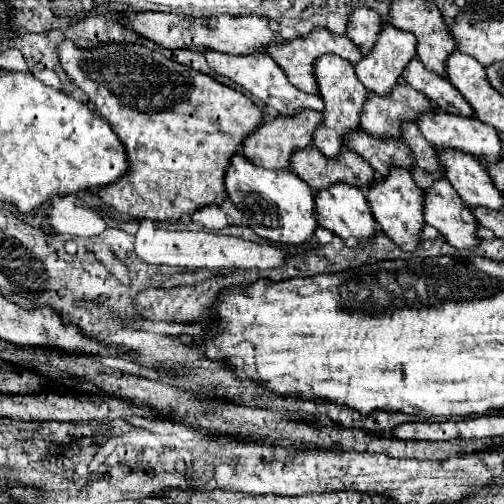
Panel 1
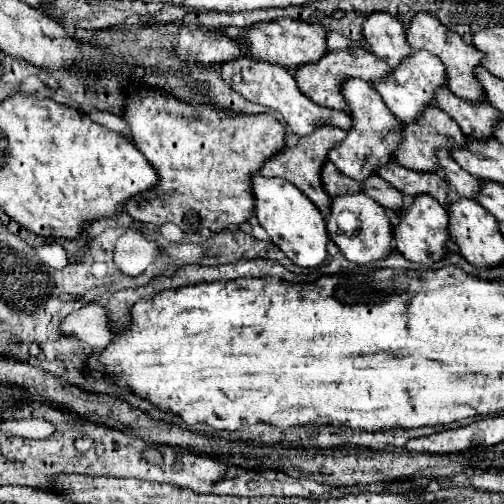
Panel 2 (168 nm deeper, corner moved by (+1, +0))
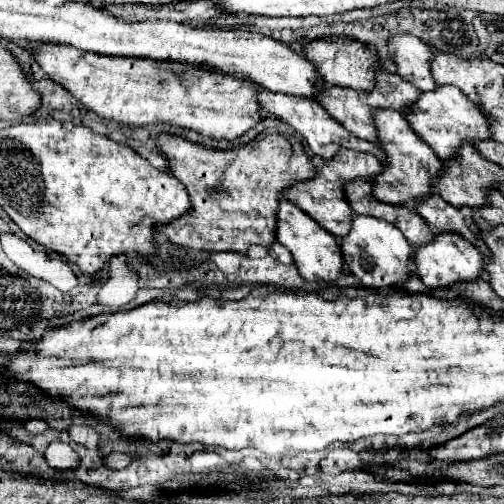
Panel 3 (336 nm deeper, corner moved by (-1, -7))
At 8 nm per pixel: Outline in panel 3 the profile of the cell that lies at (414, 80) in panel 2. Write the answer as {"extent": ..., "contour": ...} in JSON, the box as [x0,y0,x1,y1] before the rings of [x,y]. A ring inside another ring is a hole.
{"extent":[408,85,492,161],"contour":[[[440,85],[430,93],[422,93],[422,99],[418,99],[418,107],[414,107],[414,115],[410,115],[408,123],[444,161],[454,159],[464,143],[492,139],[490,121],[486,115],[478,111],[478,107],[452,85]]]}

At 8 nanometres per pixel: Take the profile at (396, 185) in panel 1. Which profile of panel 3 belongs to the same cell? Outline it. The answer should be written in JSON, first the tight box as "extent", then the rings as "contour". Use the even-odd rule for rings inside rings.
{"extent":[414,233,486,289],"contour":[[[446,233],[446,235],[436,235],[432,243],[420,247],[414,255],[414,265],[416,265],[416,275],[424,281],[428,289],[440,289],[440,287],[452,287],[454,283],[468,283],[480,279],[486,261],[470,241],[462,239],[460,235]]]}

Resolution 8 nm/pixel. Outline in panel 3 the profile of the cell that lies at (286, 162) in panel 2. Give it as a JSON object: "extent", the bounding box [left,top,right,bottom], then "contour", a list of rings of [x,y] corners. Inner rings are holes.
{"extent":[284,151,382,237],"contour":[[[342,151],[338,159],[330,159],[330,163],[324,163],[322,169],[318,169],[316,177],[298,183],[284,191],[284,199],[294,203],[298,209],[302,209],[306,215],[310,215],[316,223],[320,223],[326,231],[330,231],[336,237],[346,237],[350,233],[352,223],[352,209],[344,195],[344,183],[354,179],[372,179],[382,173],[382,167],[378,167],[378,159],[374,155],[362,155],[358,151]]]}

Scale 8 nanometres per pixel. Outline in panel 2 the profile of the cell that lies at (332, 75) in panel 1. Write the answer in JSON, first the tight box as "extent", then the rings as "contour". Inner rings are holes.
{"extent":[328,78,402,180],"contour":[[[358,78],[342,80],[340,82],[340,94],[344,96],[346,106],[350,108],[352,126],[346,132],[346,138],[328,152],[328,160],[340,172],[348,174],[350,178],[364,180],[364,176],[374,174],[374,168],[376,166],[386,164],[388,160],[392,160],[392,152],[396,150],[402,124],[386,108],[386,104],[382,102],[380,94],[376,94],[376,90],[372,88],[370,82],[364,82],[364,80],[358,80]]]}

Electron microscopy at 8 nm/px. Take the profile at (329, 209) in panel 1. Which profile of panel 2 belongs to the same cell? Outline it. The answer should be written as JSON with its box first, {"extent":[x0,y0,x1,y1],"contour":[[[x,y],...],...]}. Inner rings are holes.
{"extent":[326,194,392,264],"contour":[[[346,194],[346,196],[332,196],[330,198],[330,214],[326,216],[326,228],[328,236],[340,252],[346,256],[346,260],[354,264],[368,264],[372,260],[380,260],[390,252],[390,240],[392,240],[392,226],[390,220],[380,204],[376,200],[364,196],[364,194]]]}

